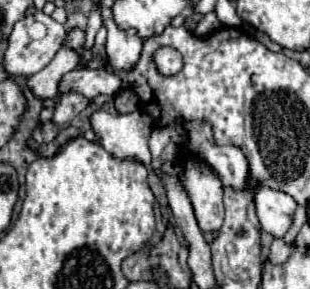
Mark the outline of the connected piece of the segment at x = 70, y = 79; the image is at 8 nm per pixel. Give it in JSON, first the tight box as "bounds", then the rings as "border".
{"bounds":[58,68,120,98],"border":[[[78,68],[62,76],[58,84],[58,94],[78,92],[86,98],[94,98],[98,94],[114,96],[120,90],[120,82],[114,74],[106,74],[106,70],[92,70],[92,68]]]}

